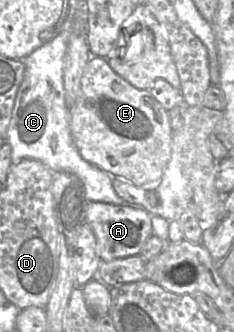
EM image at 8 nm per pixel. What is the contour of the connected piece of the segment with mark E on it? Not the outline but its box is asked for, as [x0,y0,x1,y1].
[69,56,173,186]

